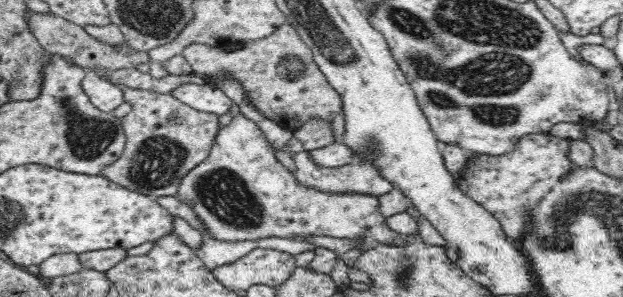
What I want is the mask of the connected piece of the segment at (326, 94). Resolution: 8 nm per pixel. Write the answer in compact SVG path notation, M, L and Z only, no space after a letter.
M288 23L267 37L249 40L247 45L233 50L197 43L185 47L181 55L195 74L235 76L259 110L292 132L315 117L331 123L340 113L339 93L329 86L326 75L314 63L310 48Z

